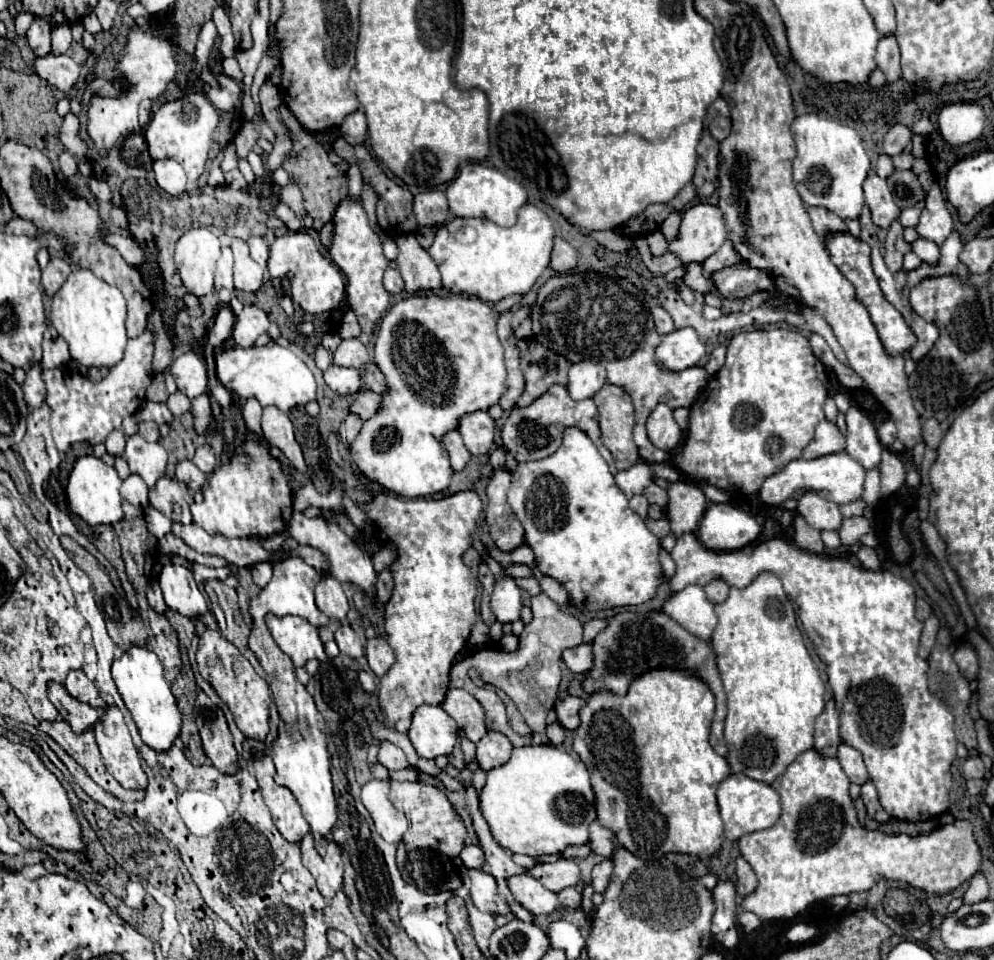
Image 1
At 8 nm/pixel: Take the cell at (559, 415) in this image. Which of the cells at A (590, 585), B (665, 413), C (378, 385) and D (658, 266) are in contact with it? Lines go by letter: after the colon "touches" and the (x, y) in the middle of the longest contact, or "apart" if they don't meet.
A: touches (561, 442)
B: apart
C: apart
D: apart

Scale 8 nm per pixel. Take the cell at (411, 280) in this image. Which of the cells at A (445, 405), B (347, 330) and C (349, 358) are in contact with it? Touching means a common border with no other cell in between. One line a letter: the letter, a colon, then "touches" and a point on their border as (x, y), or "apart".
A: touches (415, 294)
B: apart
C: apart

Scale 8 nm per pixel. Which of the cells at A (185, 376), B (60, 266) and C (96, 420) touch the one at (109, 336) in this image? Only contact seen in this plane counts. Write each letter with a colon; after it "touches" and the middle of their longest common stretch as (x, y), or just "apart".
A: apart
B: touches (62, 284)
C: touches (122, 355)

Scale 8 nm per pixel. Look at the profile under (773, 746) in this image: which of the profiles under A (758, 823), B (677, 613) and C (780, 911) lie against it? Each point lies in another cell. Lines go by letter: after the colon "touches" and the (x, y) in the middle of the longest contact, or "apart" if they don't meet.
A: touches (751, 778)
B: touches (716, 623)
C: touches (791, 762)

